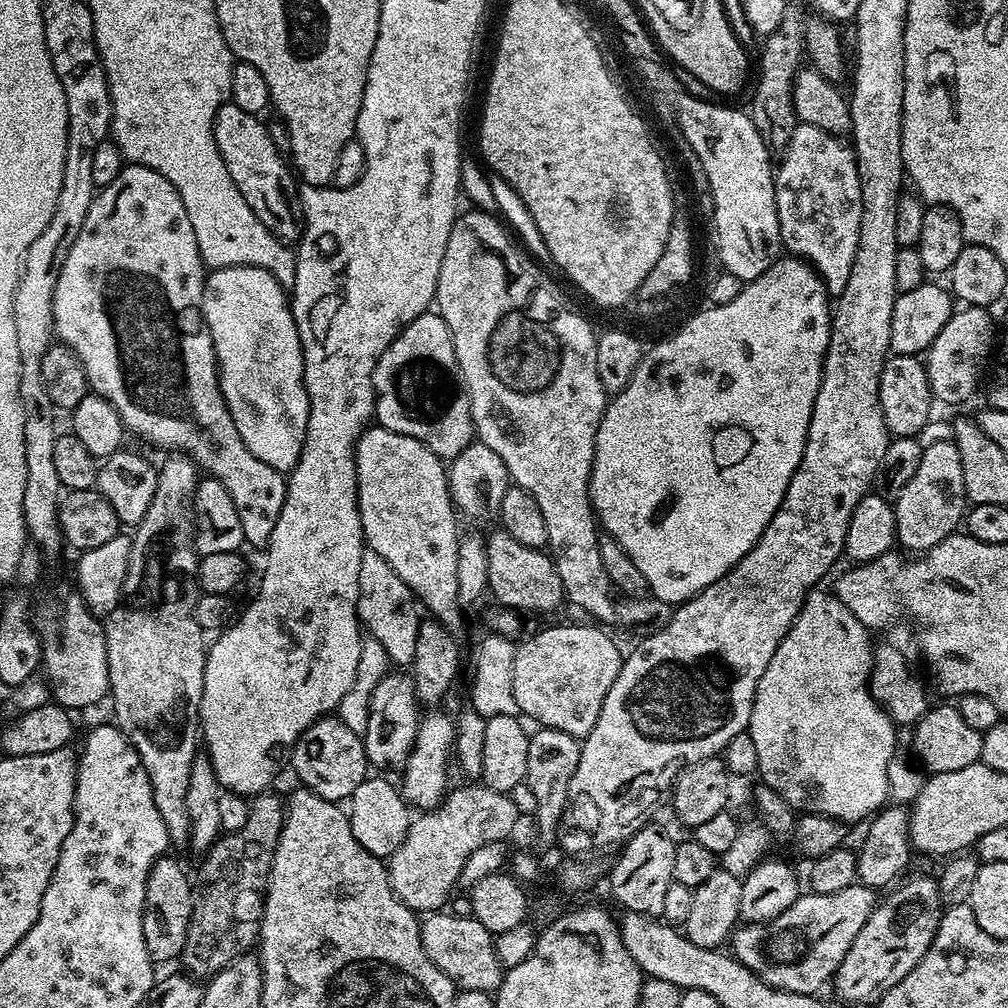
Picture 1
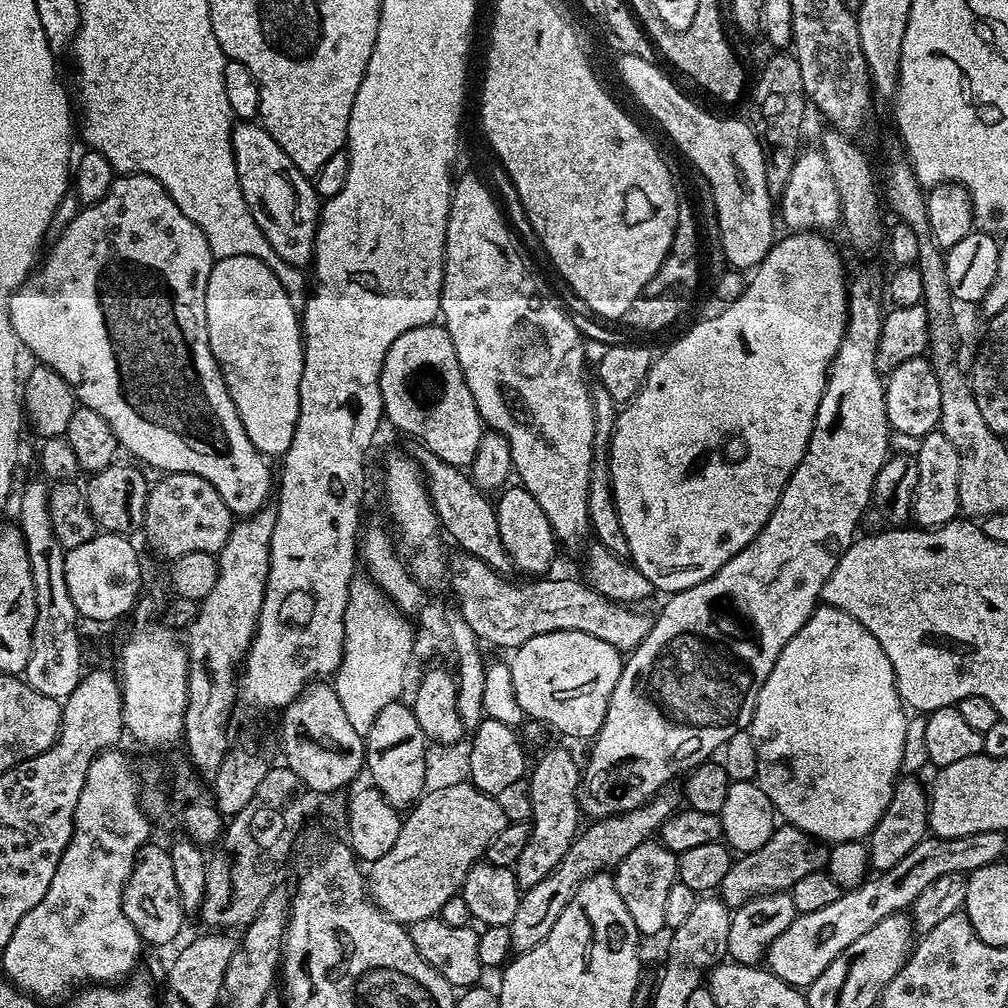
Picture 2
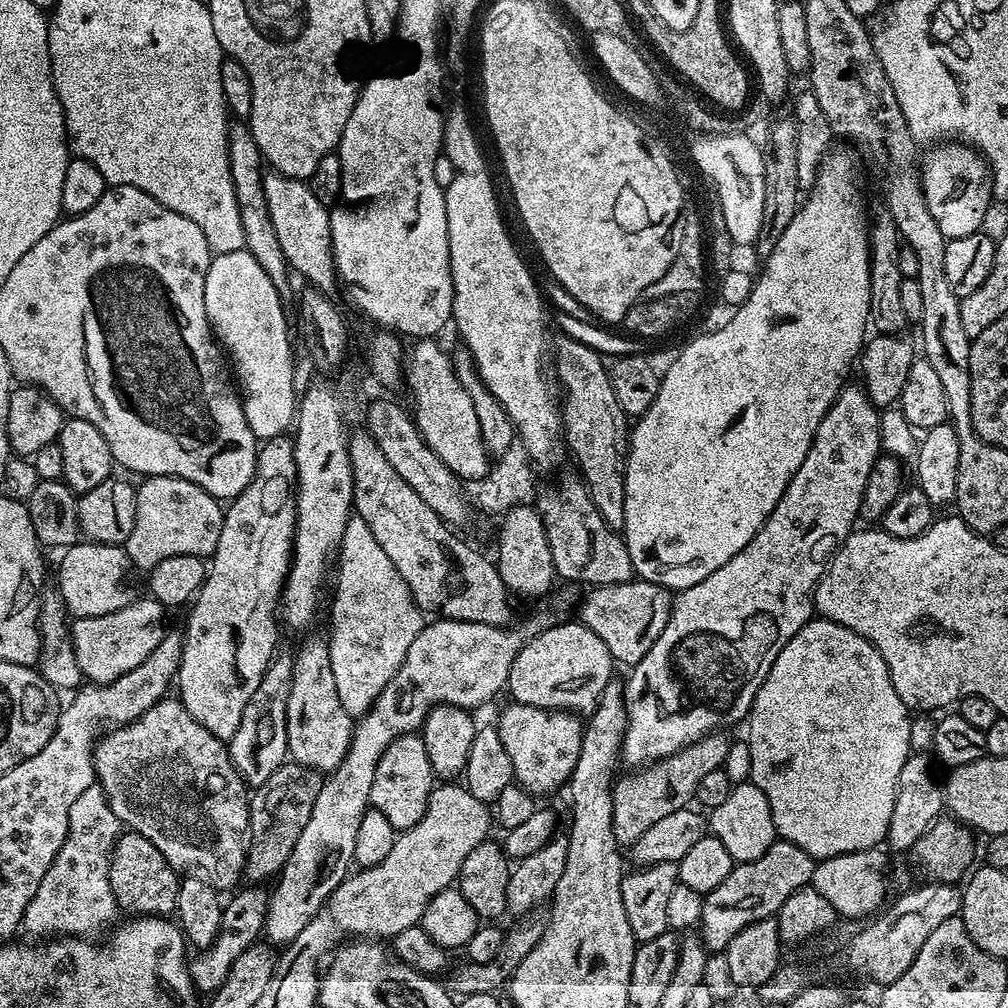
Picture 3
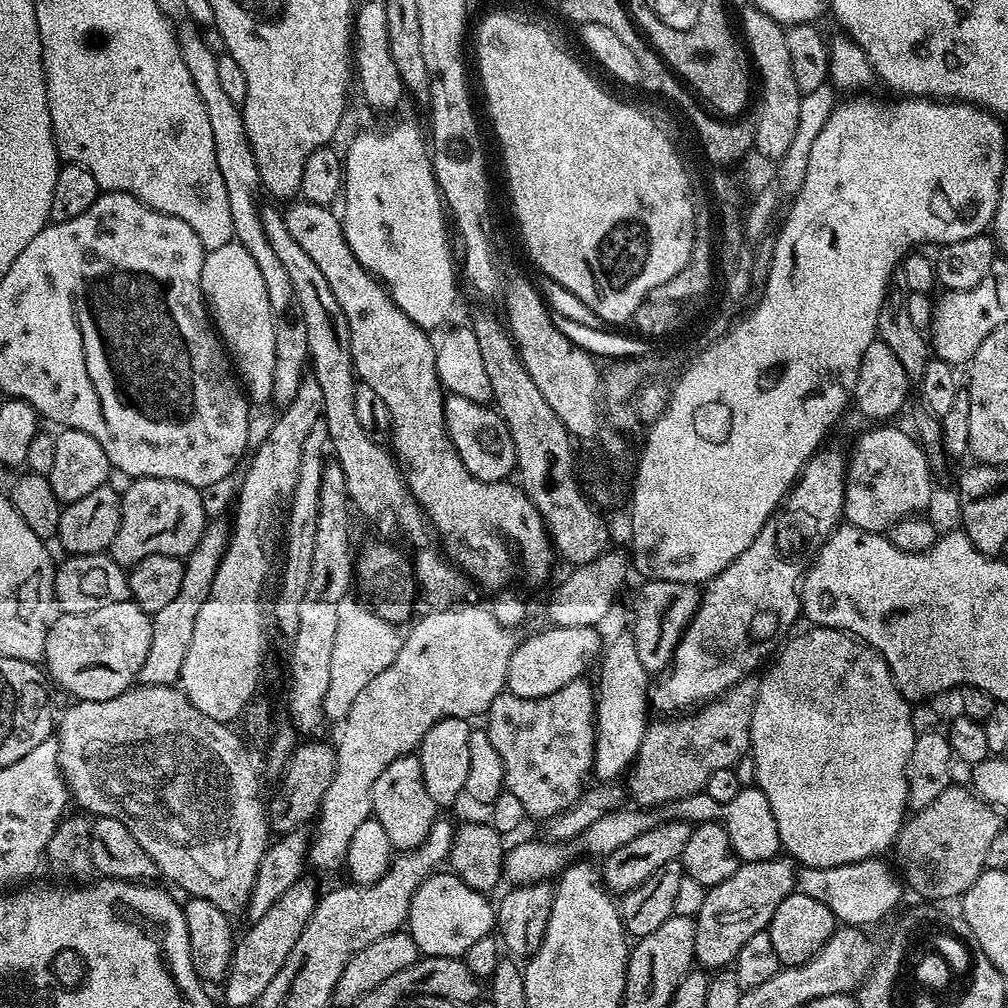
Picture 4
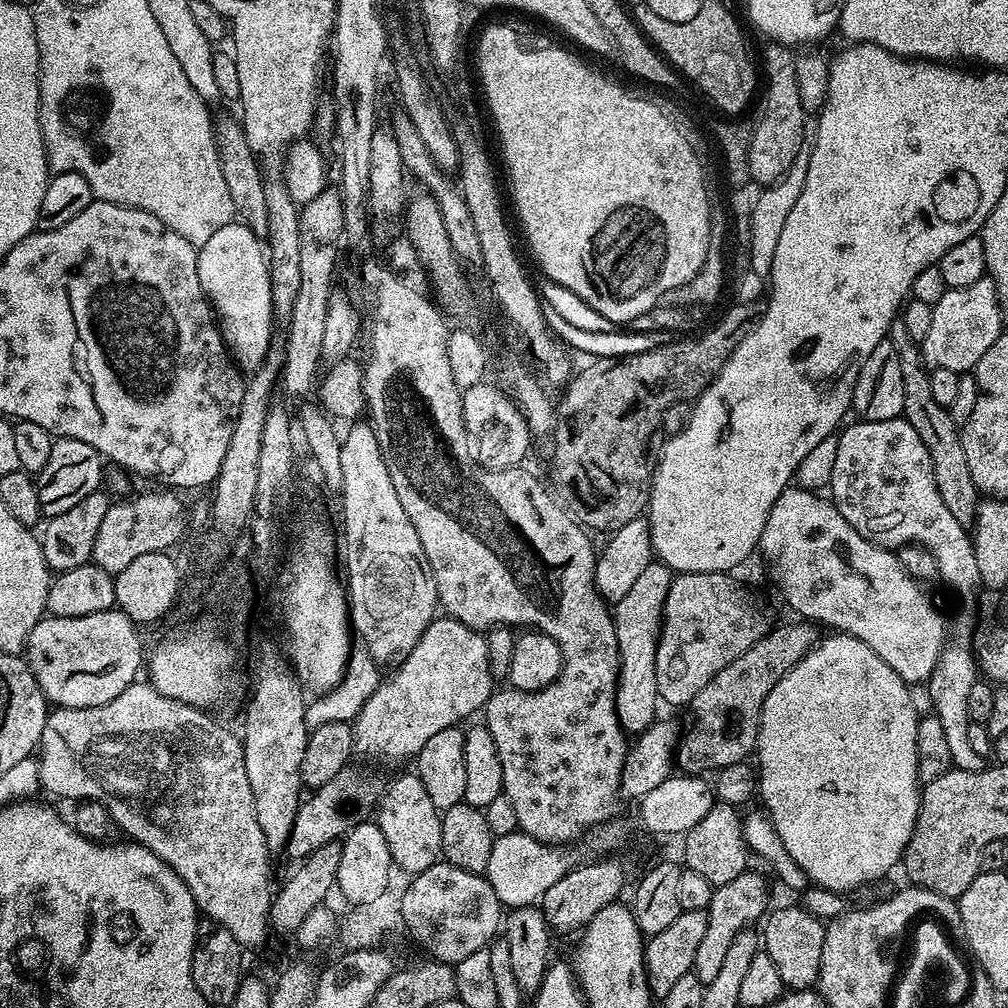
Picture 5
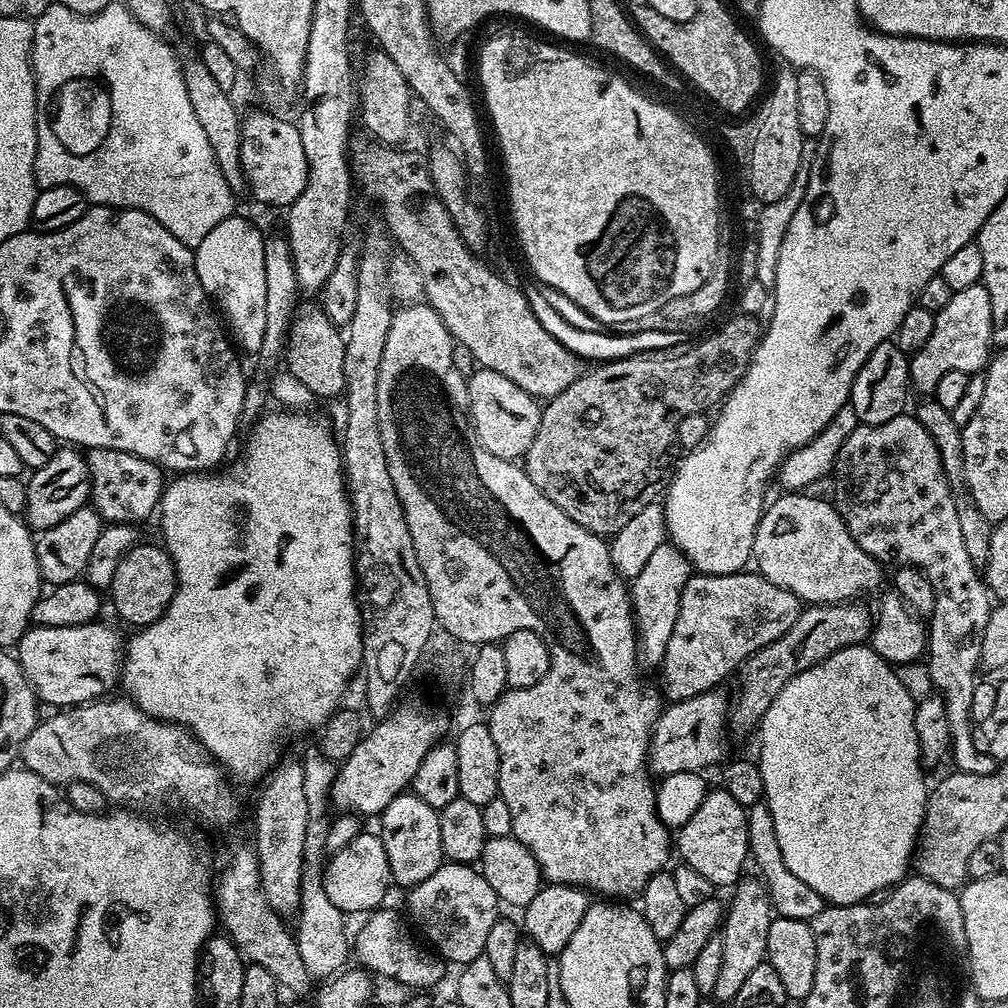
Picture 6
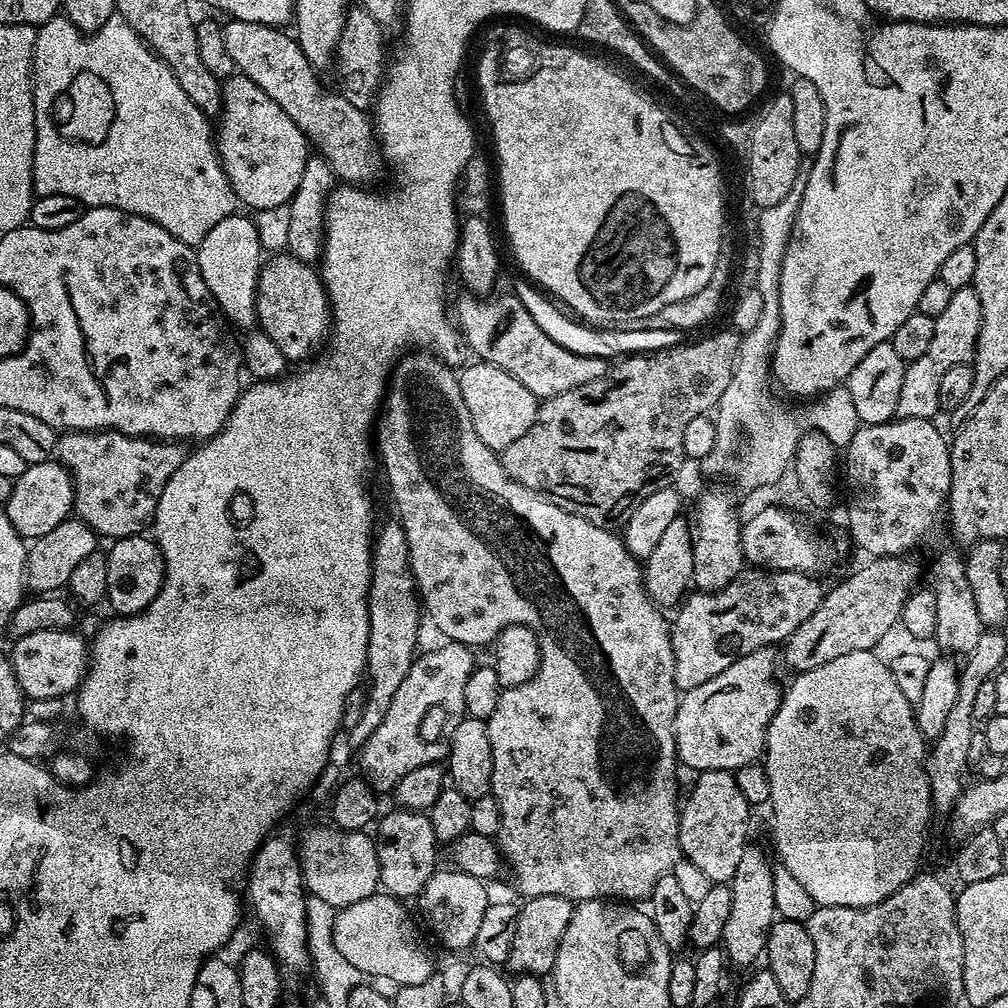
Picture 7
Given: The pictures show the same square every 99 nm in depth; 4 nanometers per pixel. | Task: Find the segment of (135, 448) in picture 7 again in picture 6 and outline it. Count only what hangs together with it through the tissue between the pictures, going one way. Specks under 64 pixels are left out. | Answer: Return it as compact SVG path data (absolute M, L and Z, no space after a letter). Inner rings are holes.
M89 448L86 452L88 462L88 481L92 484L90 493L91 507L100 515L101 521L108 524L139 525L139 520L144 520L148 515L157 511L160 503L160 493L166 487L165 473L155 464L144 458L138 458L129 452L119 452L109 448Z

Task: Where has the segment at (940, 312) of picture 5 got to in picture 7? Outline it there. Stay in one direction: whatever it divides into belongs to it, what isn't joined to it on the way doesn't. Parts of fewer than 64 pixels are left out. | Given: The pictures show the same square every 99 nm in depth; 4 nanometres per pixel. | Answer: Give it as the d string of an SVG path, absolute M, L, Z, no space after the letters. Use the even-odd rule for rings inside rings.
M975 287L960 288L952 294L950 306L942 310L934 318L934 338L926 354L922 358L911 361L904 369L902 378L902 394L898 394L898 410L896 416L899 419L922 418L932 420L935 412L941 411L938 402L938 389L942 387L942 378L946 370L953 366L972 364L976 358L976 343L982 326L982 306L978 302L978 294Z

